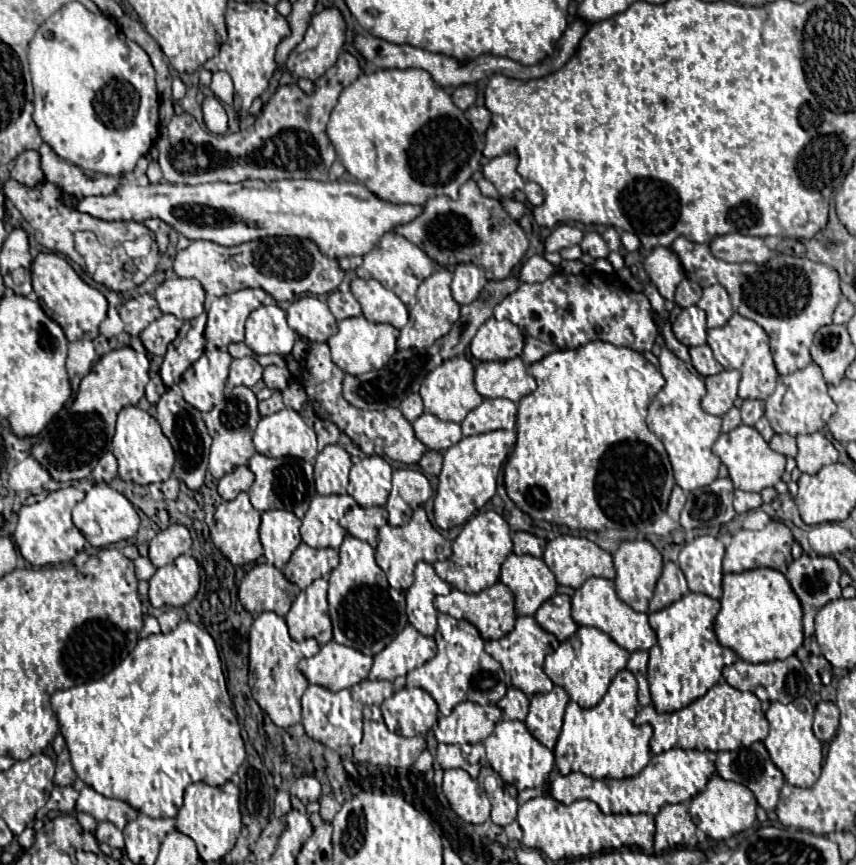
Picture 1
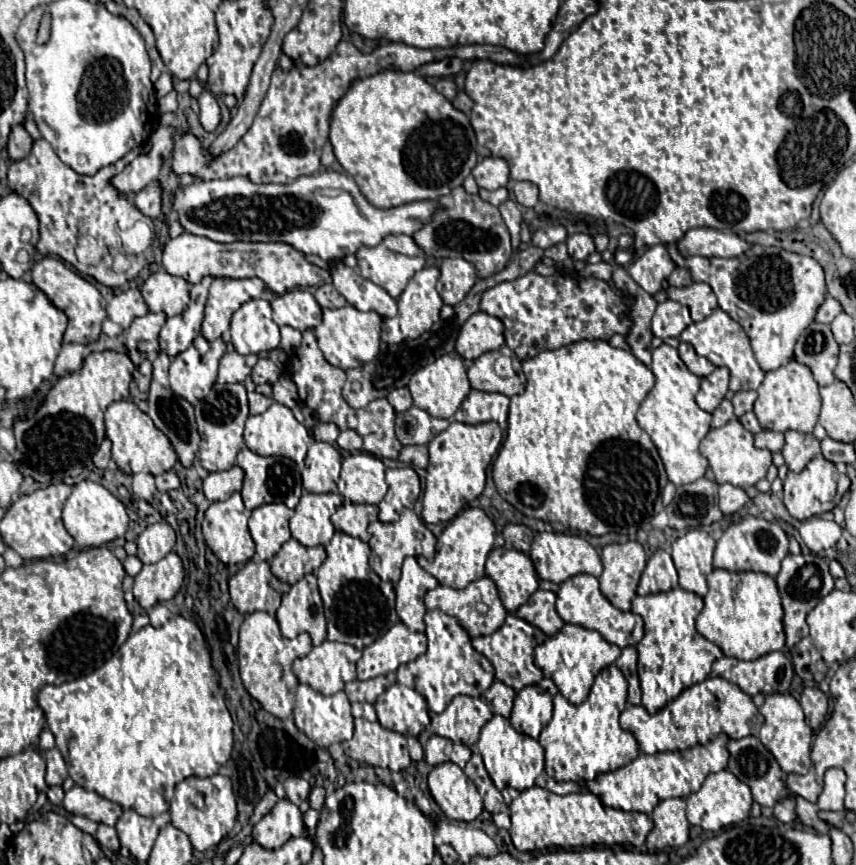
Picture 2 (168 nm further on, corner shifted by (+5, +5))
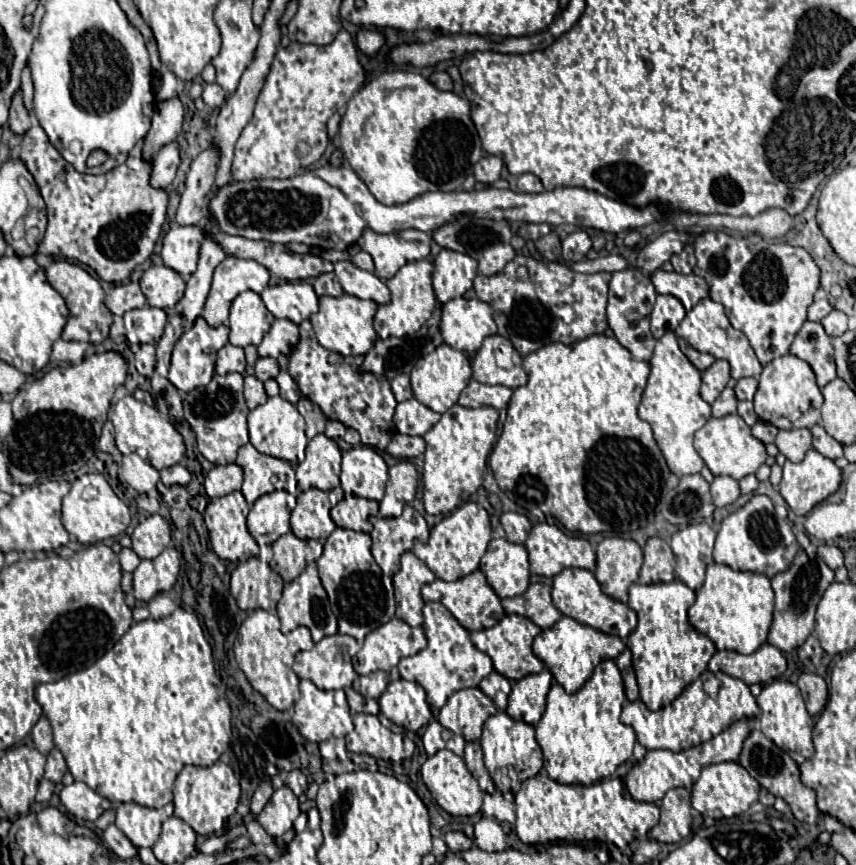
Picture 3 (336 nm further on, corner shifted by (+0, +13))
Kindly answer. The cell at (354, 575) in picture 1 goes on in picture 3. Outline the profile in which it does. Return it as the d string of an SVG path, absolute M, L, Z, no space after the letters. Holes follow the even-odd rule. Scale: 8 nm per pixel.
M336 528L324 542L324 552L316 560L316 564L318 564L322 586L328 592L332 612L336 612L340 634L348 634L356 638L358 644L362 644L368 632L376 630L378 626L394 618L396 602L394 602L392 582L384 580L380 566L374 562L370 554L368 534Z

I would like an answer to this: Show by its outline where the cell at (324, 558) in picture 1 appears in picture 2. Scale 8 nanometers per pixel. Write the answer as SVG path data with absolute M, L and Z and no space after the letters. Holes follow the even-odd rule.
M291 538L289 542L283 544L283 548L273 558L271 572L281 582L295 584L305 574L315 572L325 558L327 558L327 552L323 546L305 547L299 540Z

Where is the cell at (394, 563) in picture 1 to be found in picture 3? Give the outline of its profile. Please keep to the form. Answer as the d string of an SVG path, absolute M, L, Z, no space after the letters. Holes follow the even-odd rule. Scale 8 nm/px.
M404 506L398 518L372 516L372 526L372 556L382 572L390 576L400 570L400 556L412 548L412 542L416 538L428 542L430 532L426 520L412 506Z

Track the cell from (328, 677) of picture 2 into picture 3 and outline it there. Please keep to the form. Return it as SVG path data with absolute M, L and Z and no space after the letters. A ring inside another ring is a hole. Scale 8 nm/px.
M334 634L322 638L318 644L314 644L312 650L308 652L298 652L296 662L292 664L292 670L296 672L298 678L306 678L314 682L320 690L340 690L352 686L352 682L358 678L358 674L352 668L352 656L360 650L358 642L352 636L344 634Z

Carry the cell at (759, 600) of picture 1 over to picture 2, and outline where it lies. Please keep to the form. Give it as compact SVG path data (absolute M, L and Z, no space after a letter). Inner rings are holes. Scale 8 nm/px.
M713 570L707 576L709 592L697 618L697 632L717 644L725 656L757 660L775 650L785 650L783 604L775 580L763 572Z

